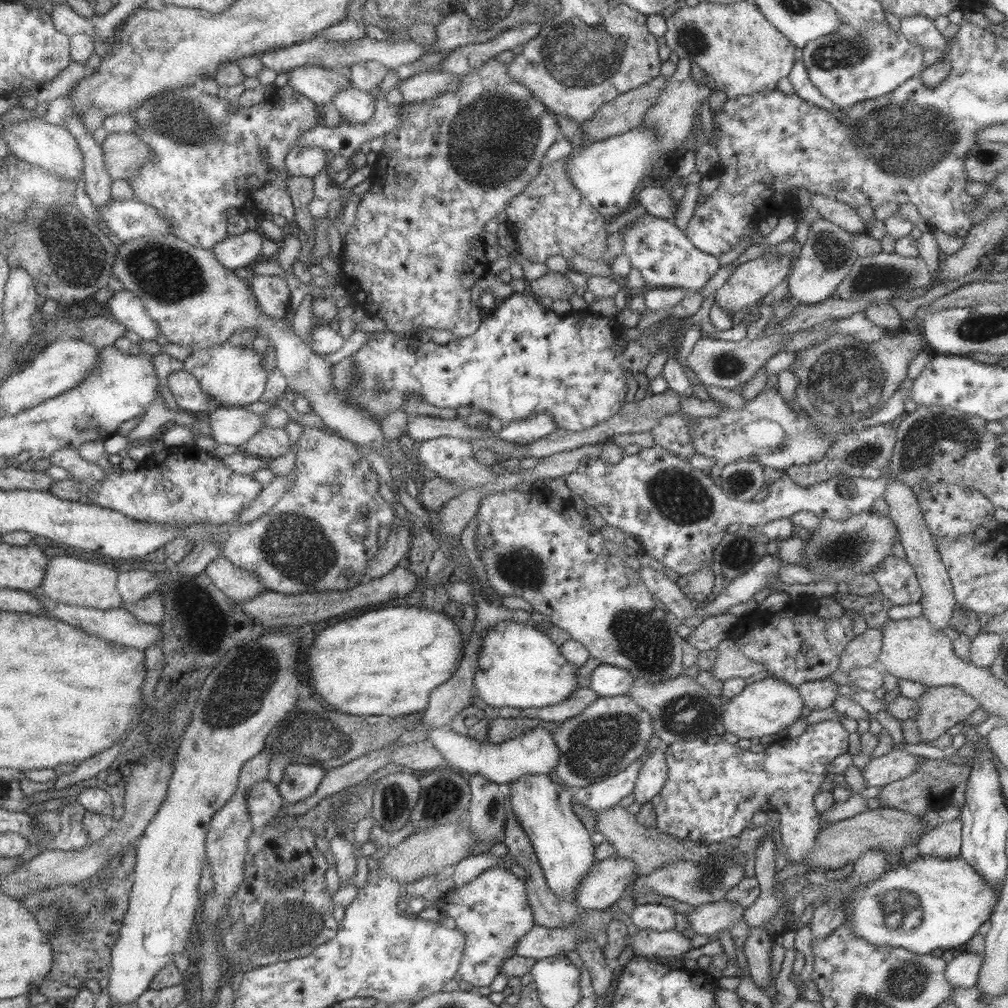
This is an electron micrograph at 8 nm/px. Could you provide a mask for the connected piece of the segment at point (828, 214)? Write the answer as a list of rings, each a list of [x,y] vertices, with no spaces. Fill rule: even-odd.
[[[811,195],[810,202],[811,207],[819,213],[821,219],[839,226],[851,235],[864,233],[865,227],[868,226],[868,222],[859,218],[856,208],[845,204],[845,202],[827,199],[821,195]]]

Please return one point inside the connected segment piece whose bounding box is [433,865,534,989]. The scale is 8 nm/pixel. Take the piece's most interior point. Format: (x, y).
(492, 911)

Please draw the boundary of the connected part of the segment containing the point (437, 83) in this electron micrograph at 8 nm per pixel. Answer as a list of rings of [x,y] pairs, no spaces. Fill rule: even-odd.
[[[424,70],[398,81],[397,90],[400,92],[403,102],[419,102],[433,98],[445,89],[452,89],[458,83],[459,77],[460,75],[448,72]]]

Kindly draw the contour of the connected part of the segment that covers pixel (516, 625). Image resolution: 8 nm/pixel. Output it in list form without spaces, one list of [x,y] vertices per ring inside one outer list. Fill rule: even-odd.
[[[503,621],[487,628],[481,637],[473,688],[479,700],[493,708],[542,708],[563,703],[577,691],[577,670],[559,653],[557,644],[529,622]]]

